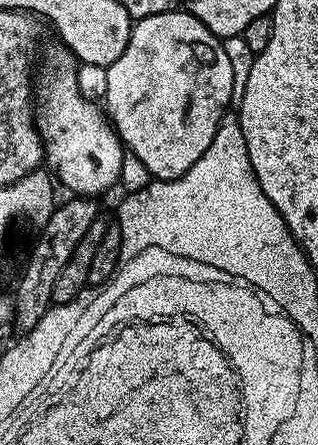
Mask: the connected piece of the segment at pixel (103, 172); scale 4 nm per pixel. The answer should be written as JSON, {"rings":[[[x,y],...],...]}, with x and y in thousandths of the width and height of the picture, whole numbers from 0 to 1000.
{"rings":[[[186,112],[154,119],[138,153],[119,160],[107,178],[107,265],[126,312],[138,321],[135,364],[170,396],[173,409],[186,418],[192,411],[214,434],[239,443],[314,443],[324,429],[374,413],[396,333],[340,274],[336,256],[305,234],[302,243],[270,216],[252,213],[252,187],[239,180],[242,135],[211,112]]]}

